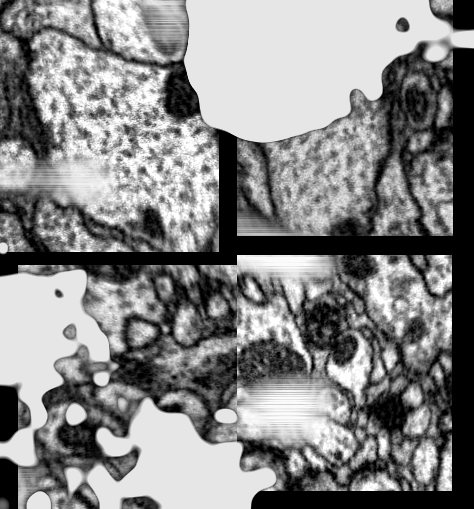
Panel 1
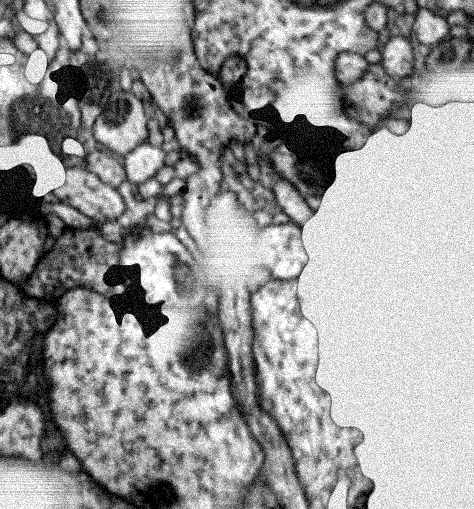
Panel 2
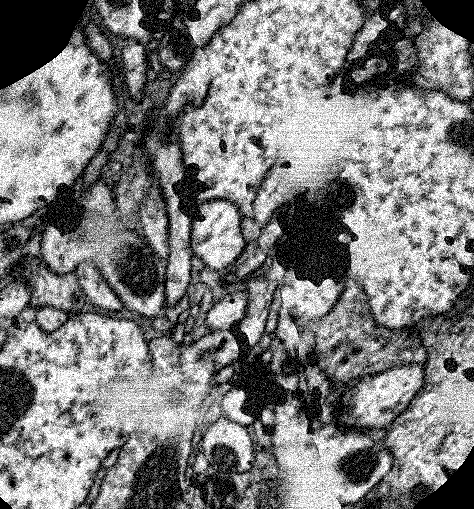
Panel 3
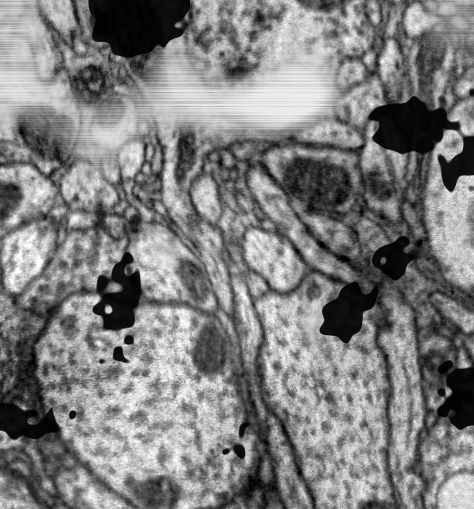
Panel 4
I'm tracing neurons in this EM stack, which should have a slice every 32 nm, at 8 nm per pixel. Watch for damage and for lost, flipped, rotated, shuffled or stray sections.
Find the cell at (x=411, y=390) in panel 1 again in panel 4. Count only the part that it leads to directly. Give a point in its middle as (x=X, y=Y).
(x=157, y=163)

